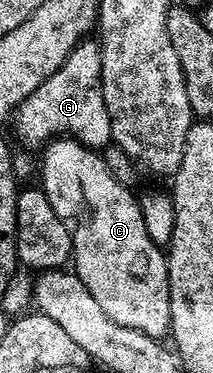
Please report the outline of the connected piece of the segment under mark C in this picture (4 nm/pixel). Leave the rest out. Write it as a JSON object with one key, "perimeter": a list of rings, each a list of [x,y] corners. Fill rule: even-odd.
{"perimeter":[[[53,138],[43,149],[44,160],[38,164],[39,183],[46,186],[44,193],[54,206],[54,214],[62,218],[66,230],[72,236],[71,263],[76,277],[90,290],[98,306],[114,322],[142,330],[142,334],[164,338],[170,332],[170,290],[168,289],[168,258],[165,249],[146,234],[146,222],[142,218],[140,201],[133,189],[122,186],[106,166],[99,151],[88,148],[71,138]]]}

